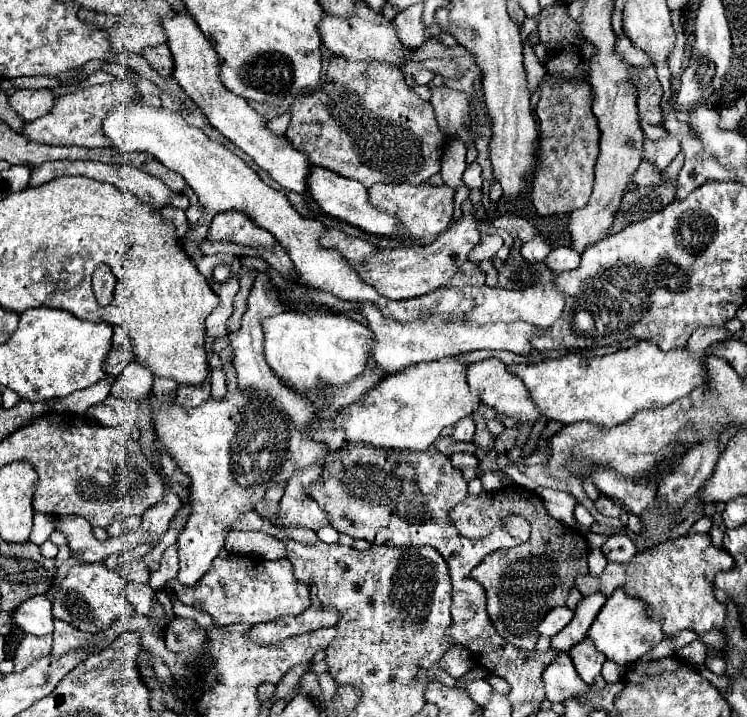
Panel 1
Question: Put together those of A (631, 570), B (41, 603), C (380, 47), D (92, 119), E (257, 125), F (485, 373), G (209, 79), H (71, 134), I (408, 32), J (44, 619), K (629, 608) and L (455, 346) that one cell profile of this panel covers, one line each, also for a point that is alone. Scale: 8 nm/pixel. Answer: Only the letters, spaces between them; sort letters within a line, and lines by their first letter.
A
B J
C
D H
E G
F
I
K
L

